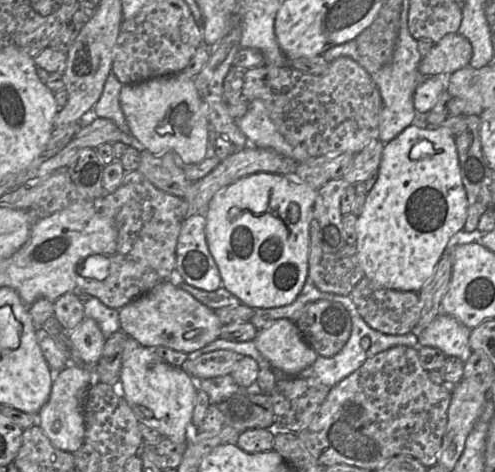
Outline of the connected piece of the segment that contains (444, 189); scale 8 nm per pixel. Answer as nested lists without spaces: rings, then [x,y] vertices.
[[[411,124],[385,144],[378,179],[356,222],[358,261],[364,277],[387,289],[419,293],[433,276],[450,238],[464,229],[467,216],[468,199],[455,136],[446,127]]]

